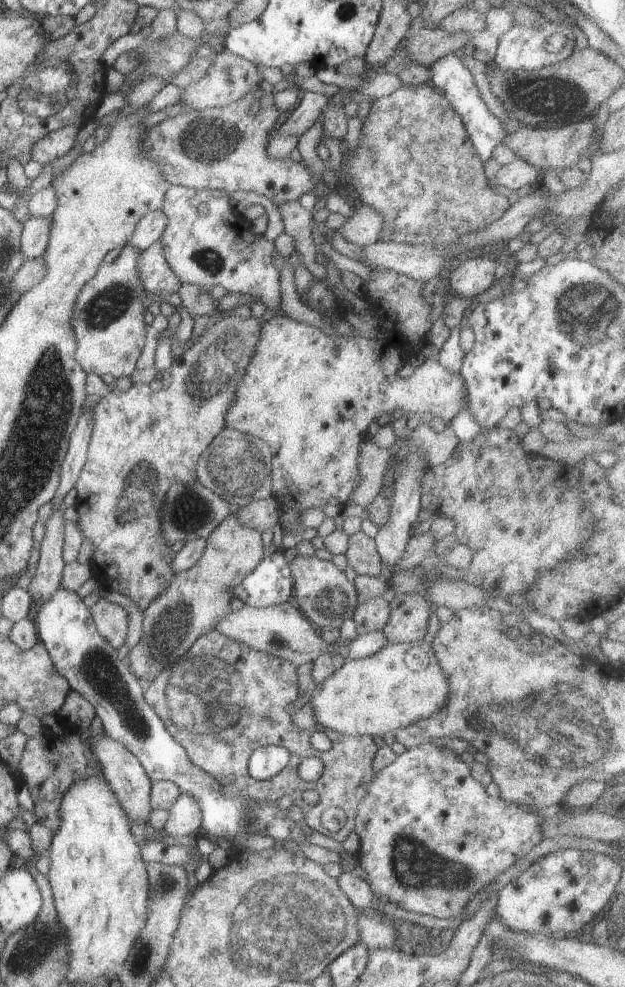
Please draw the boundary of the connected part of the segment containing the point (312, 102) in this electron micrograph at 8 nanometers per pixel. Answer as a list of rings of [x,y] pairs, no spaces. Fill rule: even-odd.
[[[306,91],[298,107],[288,116],[288,119],[277,129],[276,137],[292,137],[299,139],[308,132],[326,109],[329,99],[326,95]]]

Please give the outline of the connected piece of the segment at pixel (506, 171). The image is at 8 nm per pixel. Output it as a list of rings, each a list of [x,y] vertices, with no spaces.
[[[516,158],[513,162],[501,165],[494,176],[500,186],[516,192],[524,186],[539,185],[540,169],[530,165],[523,159]]]

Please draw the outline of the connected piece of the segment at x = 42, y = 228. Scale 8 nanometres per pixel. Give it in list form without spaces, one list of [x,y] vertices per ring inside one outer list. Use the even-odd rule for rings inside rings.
[[[31,216],[23,223],[20,252],[26,259],[42,257],[48,248],[52,232],[52,216],[34,218]]]

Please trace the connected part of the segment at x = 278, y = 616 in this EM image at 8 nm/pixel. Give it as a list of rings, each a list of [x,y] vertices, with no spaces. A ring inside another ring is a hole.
[[[290,602],[266,608],[252,608],[246,605],[241,610],[233,610],[224,618],[220,618],[215,629],[232,640],[247,644],[254,650],[290,661],[295,668],[302,664],[312,663],[321,654],[336,654],[345,659],[349,658],[350,641],[340,639],[333,643],[325,642],[315,626]]]

